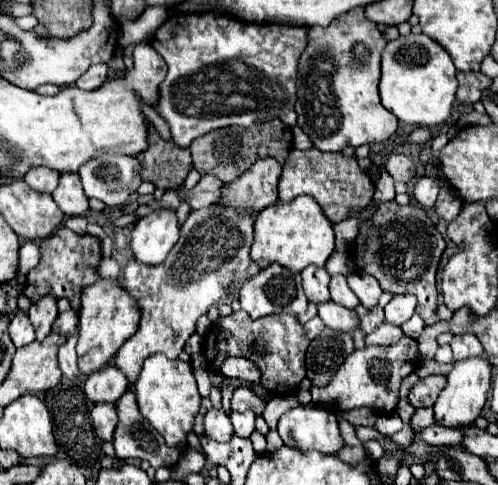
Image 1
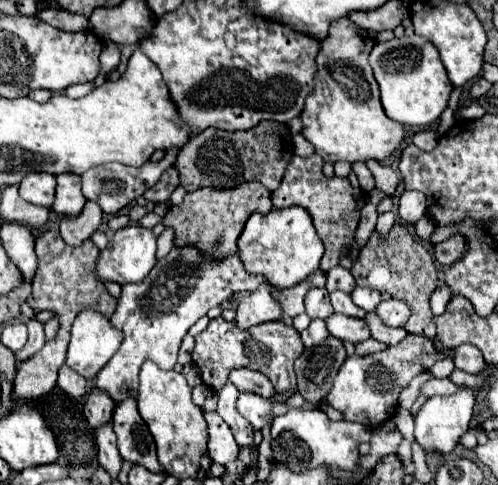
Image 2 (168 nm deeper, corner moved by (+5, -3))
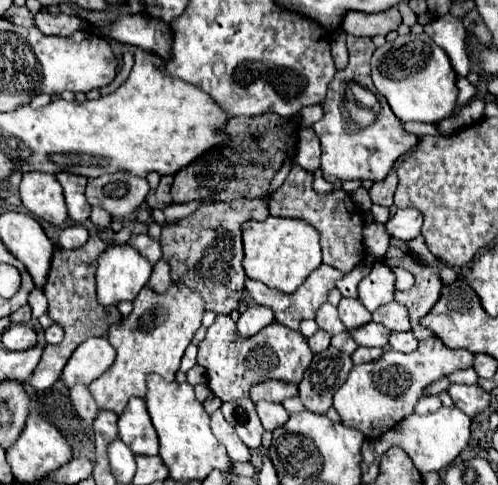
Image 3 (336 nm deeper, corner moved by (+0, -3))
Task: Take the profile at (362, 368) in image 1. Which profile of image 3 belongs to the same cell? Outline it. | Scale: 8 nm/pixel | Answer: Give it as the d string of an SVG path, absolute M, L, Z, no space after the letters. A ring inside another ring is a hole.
M436 336L422 340L410 354L386 350L378 360L354 366L346 382L334 394L334 408L342 418L344 426L358 428L368 440L380 438L384 432L396 426L414 412L422 390L446 374L458 368L470 368L474 354L468 350L450 350Z

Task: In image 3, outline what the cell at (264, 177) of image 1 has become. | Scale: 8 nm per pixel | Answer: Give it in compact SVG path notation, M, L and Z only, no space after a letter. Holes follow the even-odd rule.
M238 198L232 202L206 202L202 200L198 210L162 228L162 252L172 268L172 280L184 280L186 286L198 290L206 300L206 308L216 314L230 314L238 308L238 300L244 290L244 268L242 268L242 222L266 220L268 202Z

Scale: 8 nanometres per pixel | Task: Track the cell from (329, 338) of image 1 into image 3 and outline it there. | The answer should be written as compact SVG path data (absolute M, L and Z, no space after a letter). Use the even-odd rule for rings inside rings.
M334 346L314 354L304 372L304 380L298 384L304 406L316 414L326 414L326 410L332 406L334 392L344 384L352 366L350 356Z

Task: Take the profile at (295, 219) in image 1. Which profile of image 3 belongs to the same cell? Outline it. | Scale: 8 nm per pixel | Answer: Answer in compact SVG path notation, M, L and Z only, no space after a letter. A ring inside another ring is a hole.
M268 216L266 220L248 220L242 224L242 240L244 240L244 270L248 278L260 280L266 286L278 288L286 294L294 292L312 270L322 264L320 254L320 236L316 228L310 228L306 220L278 218Z

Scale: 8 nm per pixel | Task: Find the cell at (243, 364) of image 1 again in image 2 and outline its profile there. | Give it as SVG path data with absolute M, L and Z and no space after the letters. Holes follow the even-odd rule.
M241 368L241 370L233 370L229 380L237 386L239 392L253 392L263 398L273 398L277 394L271 380L267 376L263 376L261 372Z

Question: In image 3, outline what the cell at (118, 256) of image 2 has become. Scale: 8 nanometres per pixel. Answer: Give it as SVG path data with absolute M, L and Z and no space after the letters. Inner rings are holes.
M108 246L96 266L98 302L110 306L120 300L134 300L150 274L152 264L134 246Z

